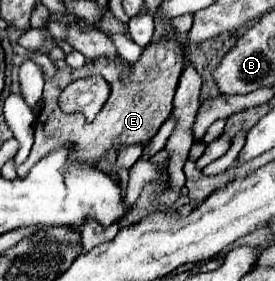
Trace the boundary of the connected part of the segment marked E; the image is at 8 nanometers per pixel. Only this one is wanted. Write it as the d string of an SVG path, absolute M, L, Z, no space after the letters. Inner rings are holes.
M159 41L159 43L151 43L143 49L141 59L133 65L135 73L129 79L129 85L121 85L121 81L117 81L117 65L109 65L109 61L87 61L83 69L73 71L73 69L59 69L57 75L53 79L45 77L45 91L43 91L43 99L45 99L45 107L41 109L41 113L37 115L35 121L35 143L33 149L27 157L27 161L17 169L17 175L23 179L27 177L29 169L43 159L47 153L71 145L71 153L69 153L69 161L73 163L85 163L89 167L97 167L99 171L105 171L105 167L109 167L109 161L105 159L109 151L119 151L121 147L127 145L137 145L137 143L147 143L163 125L163 121L171 115L173 111L173 97L175 97L175 89L179 83L179 75L185 67L185 57L183 57L183 47L177 41ZM93 75L102 76L109 87L111 87L111 95L107 99L107 103L103 105L101 113L97 113L97 117L89 123L85 117L81 117L81 113L65 113L59 107L59 95L61 91L69 85L69 83L79 79Z

